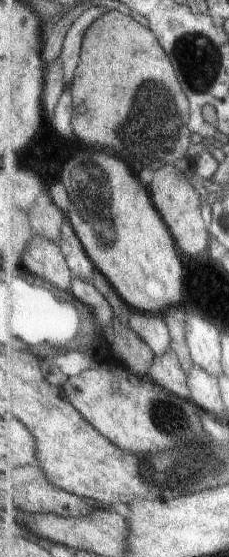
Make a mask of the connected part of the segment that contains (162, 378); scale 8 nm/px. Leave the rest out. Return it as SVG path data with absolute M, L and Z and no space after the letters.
M171 349L165 355L157 355L154 366L151 368L151 375L157 384L185 399L192 399L189 373L186 373L186 369L182 367L182 361L176 351Z

